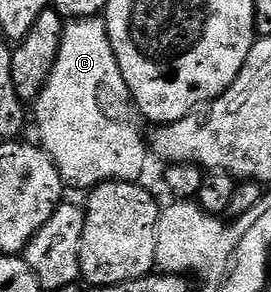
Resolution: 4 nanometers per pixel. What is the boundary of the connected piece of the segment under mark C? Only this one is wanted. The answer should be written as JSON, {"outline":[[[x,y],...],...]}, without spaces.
{"outline":[[[88,17],[87,19],[79,19],[78,21],[70,21],[65,26],[63,31],[63,37],[59,43],[59,55],[55,59],[55,65],[51,67],[51,75],[47,75],[47,83],[43,87],[43,91],[37,96],[35,102],[35,108],[37,108],[37,133],[39,138],[39,144],[44,149],[45,154],[48,155],[55,163],[55,167],[59,171],[62,181],[66,186],[72,187],[73,185],[77,189],[82,191],[88,191],[94,189],[97,185],[102,185],[108,181],[136,181],[140,182],[141,172],[145,169],[145,149],[147,153],[147,141],[141,138],[141,133],[132,125],[129,121],[120,121],[117,117],[112,117],[111,114],[105,110],[105,101],[101,96],[104,95],[105,89],[119,89],[119,91],[125,89],[125,80],[123,75],[119,71],[119,63],[115,59],[115,51],[111,47],[109,42],[109,32],[105,26],[104,20],[101,17]]]}

